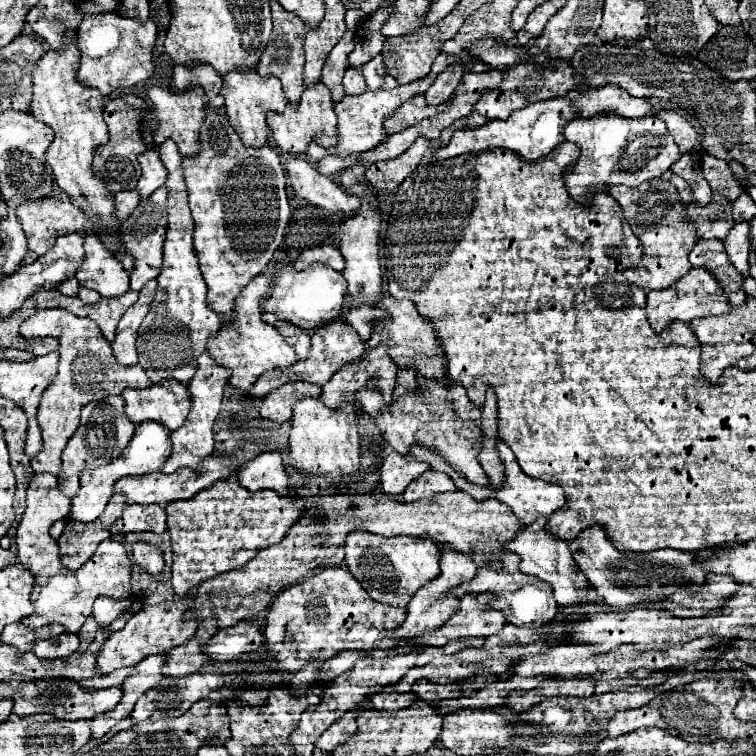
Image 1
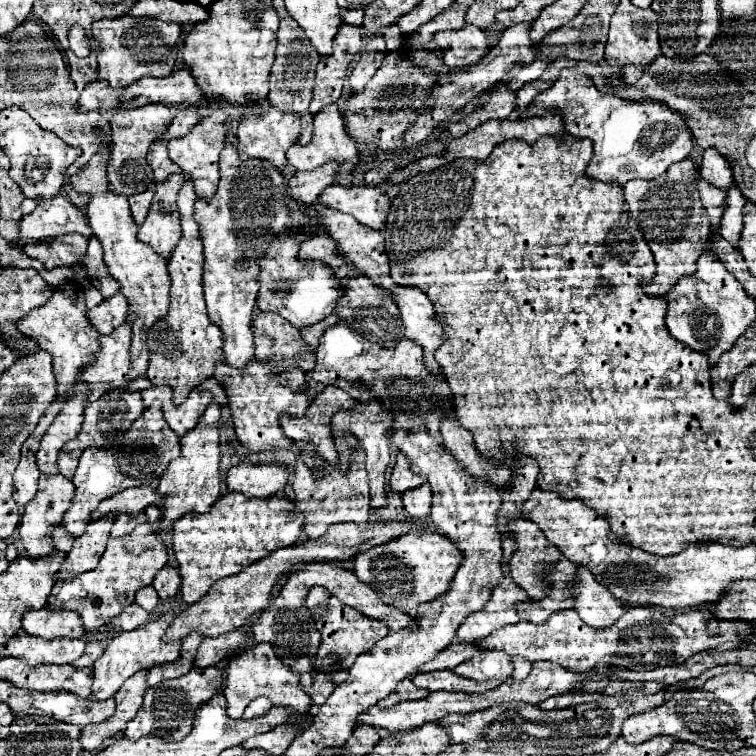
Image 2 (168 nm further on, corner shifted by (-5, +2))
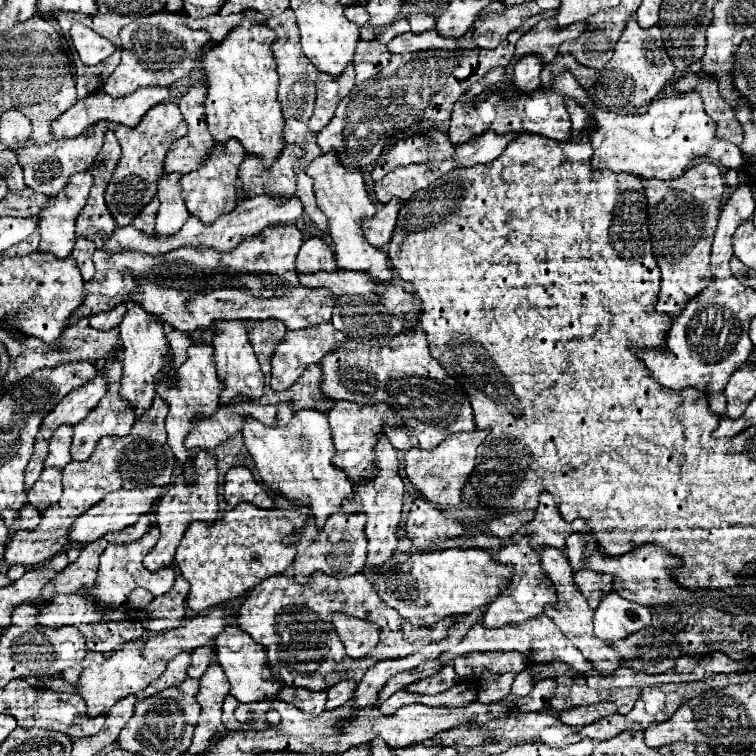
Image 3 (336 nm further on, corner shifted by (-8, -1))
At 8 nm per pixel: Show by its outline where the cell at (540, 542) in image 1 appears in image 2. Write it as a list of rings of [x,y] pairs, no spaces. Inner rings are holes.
[[[577,567],[577,573],[577,581],[571,589],[577,603],[577,615],[593,629],[605,629],[617,623],[629,605],[601,587],[585,567]]]

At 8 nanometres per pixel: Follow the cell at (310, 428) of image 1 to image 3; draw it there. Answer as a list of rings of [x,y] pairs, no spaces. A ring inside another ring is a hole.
[[[334,512],[332,516],[328,516],[324,528],[316,528],[314,524],[314,516],[310,514],[310,518],[306,520],[306,524],[302,526],[302,530],[298,530],[300,534],[294,534],[294,542],[298,546],[294,564],[290,568],[290,572],[296,576],[296,580],[308,582],[308,574],[320,570],[326,572],[330,576],[352,576],[356,572],[362,570],[364,562],[366,562],[366,534],[364,534],[364,524],[366,524],[366,514],[364,512]]]

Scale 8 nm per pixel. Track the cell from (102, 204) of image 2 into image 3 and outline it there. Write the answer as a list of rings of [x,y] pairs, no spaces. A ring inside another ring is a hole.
[[[126,300],[124,304],[126,304],[128,312],[126,312],[122,324],[118,326],[122,344],[124,344],[124,358],[122,358],[124,376],[122,376],[120,396],[124,400],[128,400],[136,408],[136,416],[140,416],[140,412],[144,412],[146,408],[152,406],[152,400],[156,396],[154,382],[158,378],[158,372],[164,366],[164,356],[168,352],[168,340],[166,340],[166,332],[164,332],[166,324],[160,316],[146,312],[142,308],[142,304],[138,304],[134,300]]]

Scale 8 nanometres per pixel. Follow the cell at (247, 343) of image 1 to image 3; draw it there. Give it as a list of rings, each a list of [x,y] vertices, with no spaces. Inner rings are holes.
[[[316,408],[296,410],[292,422],[286,426],[266,426],[252,416],[244,418],[242,426],[244,446],[256,462],[258,474],[270,490],[284,494],[286,498],[310,506],[316,526],[322,528],[324,520],[336,512],[344,498],[352,498],[352,482],[340,468],[332,464],[334,442],[328,416]]]

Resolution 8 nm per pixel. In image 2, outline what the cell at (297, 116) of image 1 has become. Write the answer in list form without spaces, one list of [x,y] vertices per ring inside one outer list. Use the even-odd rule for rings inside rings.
[[[331,103],[327,105],[325,109],[321,109],[317,115],[315,115],[315,131],[313,131],[313,141],[309,145],[293,145],[289,151],[287,151],[287,159],[289,163],[295,167],[295,169],[301,169],[301,171],[311,171],[311,169],[317,169],[329,161],[335,161],[339,163],[339,171],[337,171],[337,177],[335,177],[335,183],[337,185],[345,185],[345,187],[353,187],[351,183],[351,177],[353,177],[353,171],[359,163],[359,147],[355,141],[351,141],[351,137],[345,133],[345,127],[343,127],[343,117],[337,109],[337,103]]]

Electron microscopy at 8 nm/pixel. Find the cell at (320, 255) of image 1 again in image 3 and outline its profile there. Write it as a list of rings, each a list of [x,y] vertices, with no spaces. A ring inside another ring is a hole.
[[[308,238],[296,256],[296,270],[300,274],[338,272],[332,248],[322,238]]]

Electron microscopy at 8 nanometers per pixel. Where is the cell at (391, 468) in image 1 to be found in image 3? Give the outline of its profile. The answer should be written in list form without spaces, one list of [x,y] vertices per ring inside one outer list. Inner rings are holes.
[[[474,430],[474,432],[460,432],[448,436],[434,450],[420,450],[412,448],[406,450],[404,458],[404,472],[406,478],[412,482],[412,486],[426,496],[430,502],[442,504],[442,506],[458,506],[460,504],[460,488],[474,470],[476,450],[486,438],[486,430]]]

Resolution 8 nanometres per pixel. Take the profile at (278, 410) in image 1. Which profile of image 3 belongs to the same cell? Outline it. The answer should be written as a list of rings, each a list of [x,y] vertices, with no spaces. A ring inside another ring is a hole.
[[[336,400],[334,406],[328,410],[328,420],[332,428],[336,458],[334,464],[346,472],[346,476],[354,482],[366,480],[368,476],[374,476],[374,440],[376,434],[380,434],[384,428],[384,422],[390,426],[400,426],[402,420],[388,408],[388,404],[356,404],[348,400]]]

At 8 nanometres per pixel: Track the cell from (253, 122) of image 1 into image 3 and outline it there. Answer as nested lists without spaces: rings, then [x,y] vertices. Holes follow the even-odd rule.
[[[286,144],[276,156],[270,168],[264,168],[264,160],[254,154],[246,154],[240,164],[242,188],[254,194],[276,192],[284,198],[296,194],[296,172],[294,162],[304,156],[298,144]]]

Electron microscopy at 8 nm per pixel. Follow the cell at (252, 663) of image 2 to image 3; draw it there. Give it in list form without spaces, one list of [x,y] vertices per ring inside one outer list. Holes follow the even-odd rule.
[[[230,624],[224,628],[224,632],[216,638],[216,652],[218,652],[218,662],[224,668],[228,682],[230,682],[230,694],[238,702],[254,702],[254,700],[266,700],[274,698],[284,684],[274,678],[272,668],[268,666],[268,652],[264,646],[256,644],[246,632],[242,632],[236,624]]]

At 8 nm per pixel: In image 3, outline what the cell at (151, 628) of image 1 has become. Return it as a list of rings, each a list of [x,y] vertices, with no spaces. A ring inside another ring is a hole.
[[[144,640],[124,642],[124,646],[116,652],[112,652],[104,664],[94,664],[80,674],[80,680],[78,680],[80,692],[78,694],[84,698],[84,702],[88,706],[88,716],[106,714],[120,698],[124,698],[128,694],[138,694],[152,680],[156,680],[164,674],[166,662],[164,660],[146,662],[146,658],[142,656],[142,648],[144,648]]]

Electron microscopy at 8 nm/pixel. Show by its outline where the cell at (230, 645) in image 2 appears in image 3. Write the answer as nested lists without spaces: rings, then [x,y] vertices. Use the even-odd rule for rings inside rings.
[[[216,646],[196,648],[196,650],[192,652],[192,662],[190,662],[190,666],[188,666],[188,676],[200,678],[200,676],[206,672],[208,664],[210,664],[214,658],[216,658]]]

